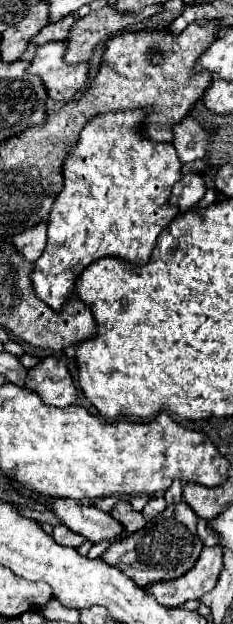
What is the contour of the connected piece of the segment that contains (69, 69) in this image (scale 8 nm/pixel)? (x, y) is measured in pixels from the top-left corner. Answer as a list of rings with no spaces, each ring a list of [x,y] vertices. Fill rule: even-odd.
[[[50,41],[38,47],[34,61],[30,63],[30,73],[42,77],[50,99],[72,101],[74,95],[90,81],[90,63],[66,63],[66,41]]]

